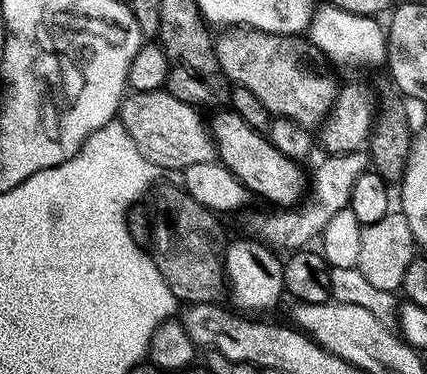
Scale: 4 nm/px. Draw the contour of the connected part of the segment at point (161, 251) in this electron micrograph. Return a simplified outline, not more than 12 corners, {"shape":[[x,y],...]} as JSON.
{"shape":[[154,190],[149,250],[176,302],[225,293],[222,220]]}

